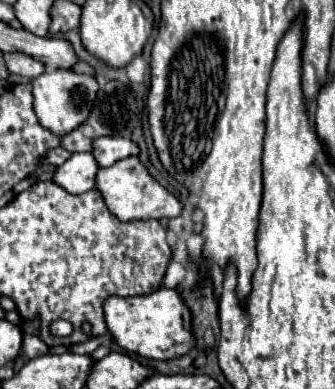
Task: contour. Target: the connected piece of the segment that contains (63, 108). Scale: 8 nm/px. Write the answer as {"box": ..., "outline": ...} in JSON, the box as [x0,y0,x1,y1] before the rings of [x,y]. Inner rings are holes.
{"box":[33,70,99,134],"outline":[[[51,70],[35,78],[33,82],[33,96],[35,96],[35,114],[39,122],[55,134],[69,134],[73,128],[83,124],[91,112],[95,94],[99,90],[97,80],[87,74],[77,74],[73,70]]]}

